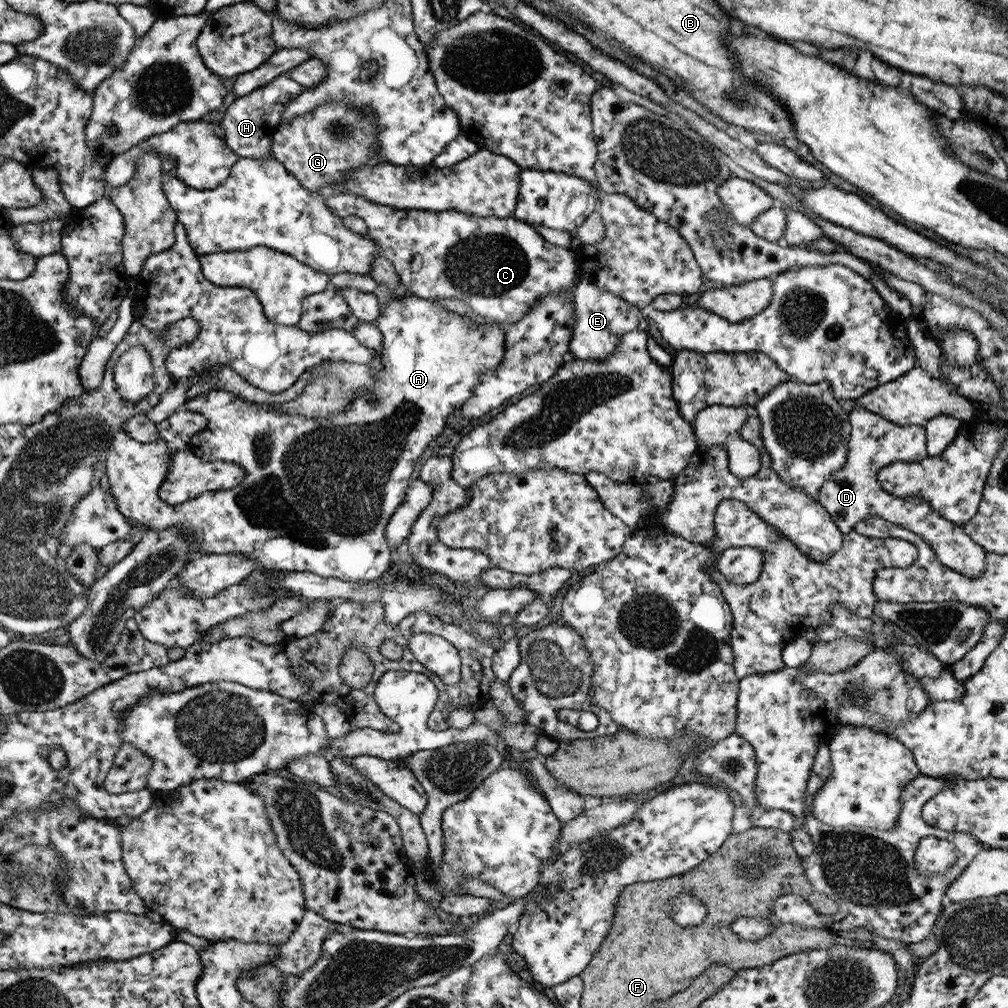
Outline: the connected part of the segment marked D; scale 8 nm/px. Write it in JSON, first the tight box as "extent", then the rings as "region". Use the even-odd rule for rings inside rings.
{"extent":[817,406,987,578],"region":[[[858,406],[849,412],[851,434],[846,463],[838,472],[828,475],[826,483],[820,487],[817,501],[830,513],[832,521],[844,534],[854,531],[855,524],[868,516],[882,517],[885,521],[893,522],[921,536],[944,566],[960,571],[960,574],[968,578],[980,576],[986,569],[987,551],[966,534],[963,525],[942,518],[934,508],[928,507],[917,496],[894,497],[880,486],[877,474],[882,467],[896,461],[920,462],[928,457],[925,428],[916,425],[899,426],[881,417],[880,414],[872,414],[866,408]]]}

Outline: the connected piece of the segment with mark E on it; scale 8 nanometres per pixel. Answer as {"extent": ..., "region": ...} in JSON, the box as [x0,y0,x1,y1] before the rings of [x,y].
{"extent":[570,276,675,375],"region":[[[580,276],[575,284],[574,298],[574,336],[570,340],[570,352],[577,360],[607,360],[614,351],[624,334],[633,331],[639,335],[645,335],[648,339],[648,352],[654,362],[666,368],[672,375],[672,366],[675,362],[672,353],[667,351],[662,345],[656,344],[647,334],[648,318],[645,318],[645,311],[630,304],[628,301],[617,297],[610,292],[600,290],[596,284],[590,284],[588,278]]]}

